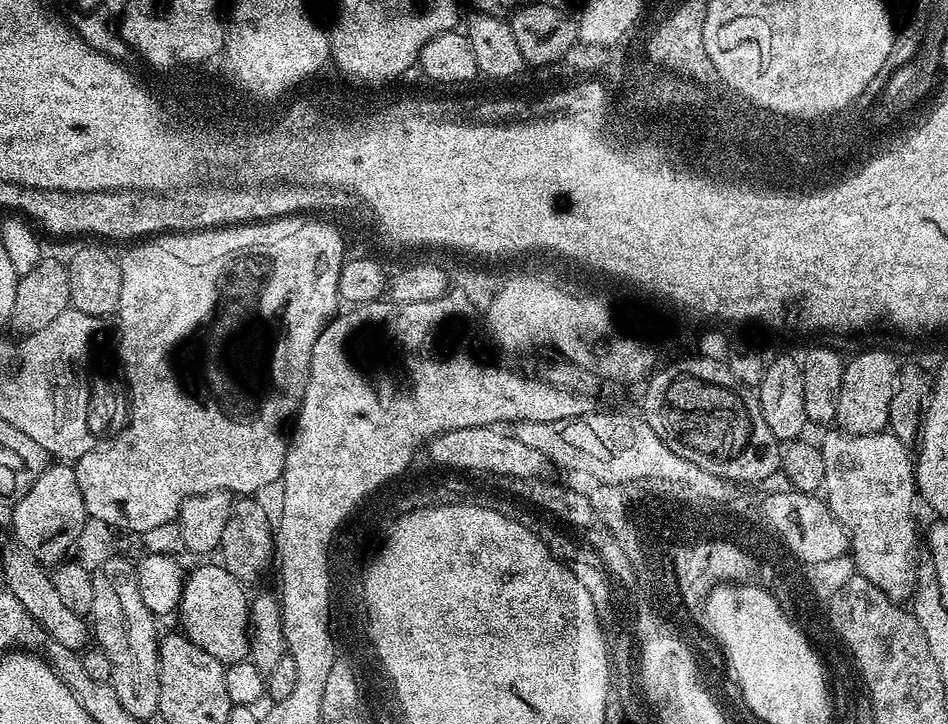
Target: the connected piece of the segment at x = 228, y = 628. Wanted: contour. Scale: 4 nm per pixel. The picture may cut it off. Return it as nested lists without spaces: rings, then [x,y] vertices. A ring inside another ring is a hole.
[[[215,563],[204,564],[201,568],[196,568],[193,572],[189,571],[187,573],[181,594],[178,617],[180,616],[180,624],[184,627],[181,628],[183,635],[187,636],[190,642],[194,642],[194,646],[198,646],[198,650],[206,650],[206,654],[218,658],[218,662],[222,662],[227,666],[234,662],[249,659],[250,596],[244,593],[245,585],[242,581],[234,578],[234,574],[230,574],[230,570],[226,570],[223,563]]]

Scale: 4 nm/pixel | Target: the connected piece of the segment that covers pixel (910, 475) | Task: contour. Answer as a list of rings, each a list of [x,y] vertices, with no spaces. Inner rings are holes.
[[[835,430],[828,432],[824,436],[824,441],[819,441],[818,447],[822,454],[822,460],[825,462],[825,478],[822,487],[822,496],[826,501],[828,508],[832,511],[832,517],[841,525],[845,533],[851,538],[852,550],[850,548],[850,557],[857,569],[874,585],[878,590],[885,592],[890,599],[897,602],[911,601],[912,592],[916,588],[916,565],[918,563],[918,551],[916,552],[916,524],[912,521],[912,499],[915,501],[918,496],[916,486],[916,473],[914,471],[914,460],[910,455],[909,445],[903,444],[891,430],[875,432],[874,434],[862,434],[861,436],[851,436],[849,432]]]

